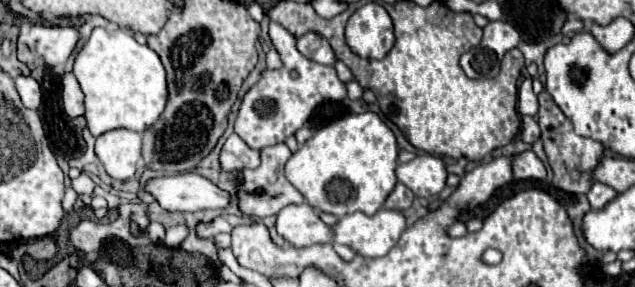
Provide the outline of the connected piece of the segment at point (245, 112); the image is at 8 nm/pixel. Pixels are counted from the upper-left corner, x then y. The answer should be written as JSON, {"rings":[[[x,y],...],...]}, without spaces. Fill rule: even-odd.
{"rings":[[[272,21],[268,35],[282,59],[282,67],[262,71],[262,77],[258,79],[258,83],[254,83],[246,91],[234,123],[236,133],[246,141],[248,147],[256,151],[268,145],[284,143],[286,137],[294,135],[310,119],[312,111],[322,101],[342,101],[346,97],[346,85],[338,79],[334,67],[320,65],[306,59],[296,49],[296,37],[290,31],[286,31],[280,23]],[[292,71],[296,71],[298,75],[292,77]]]}

